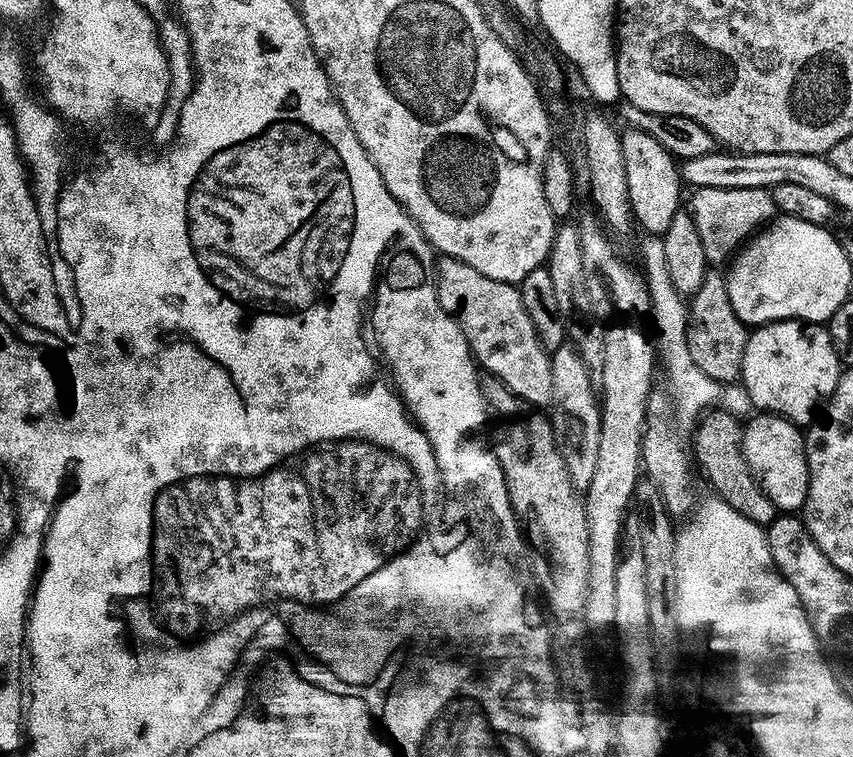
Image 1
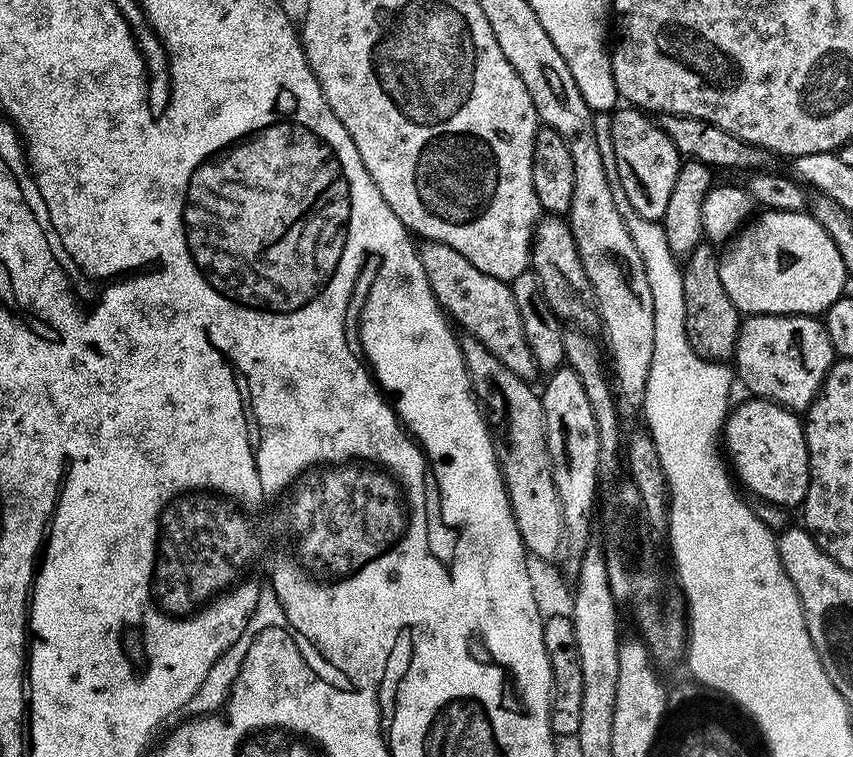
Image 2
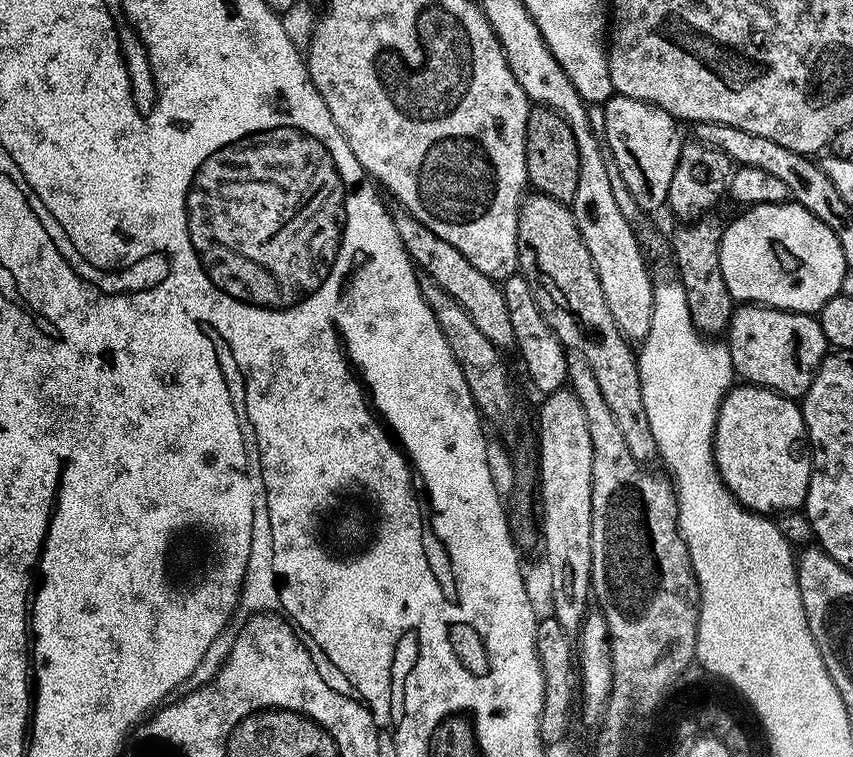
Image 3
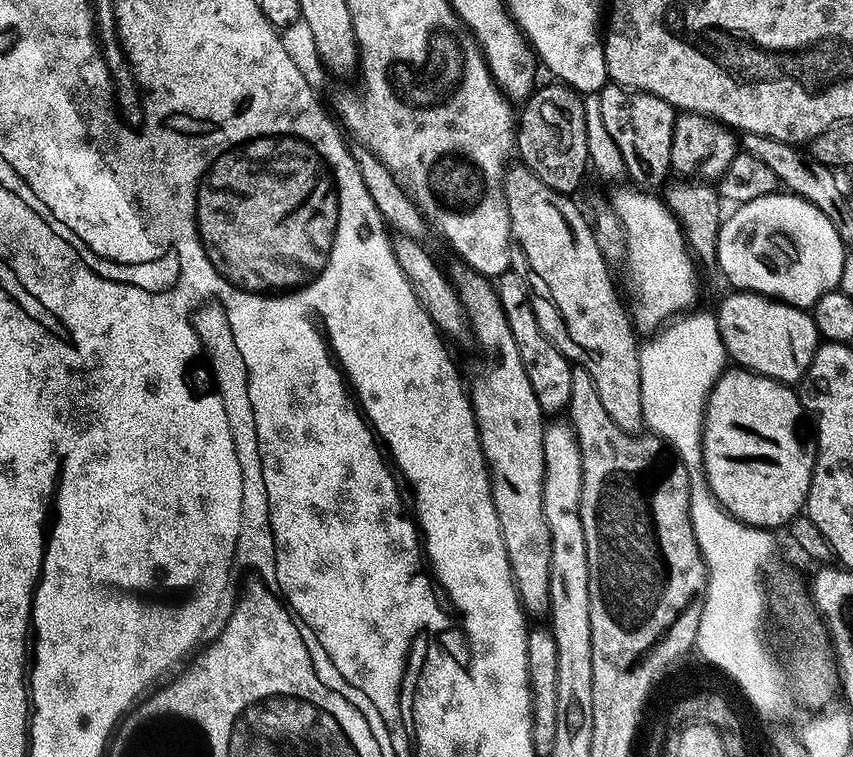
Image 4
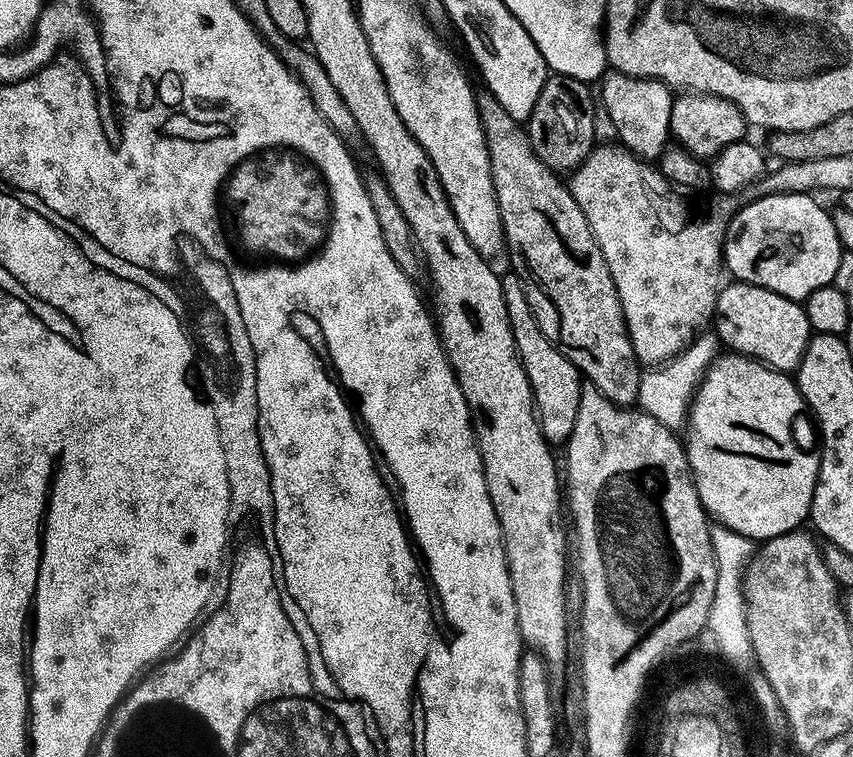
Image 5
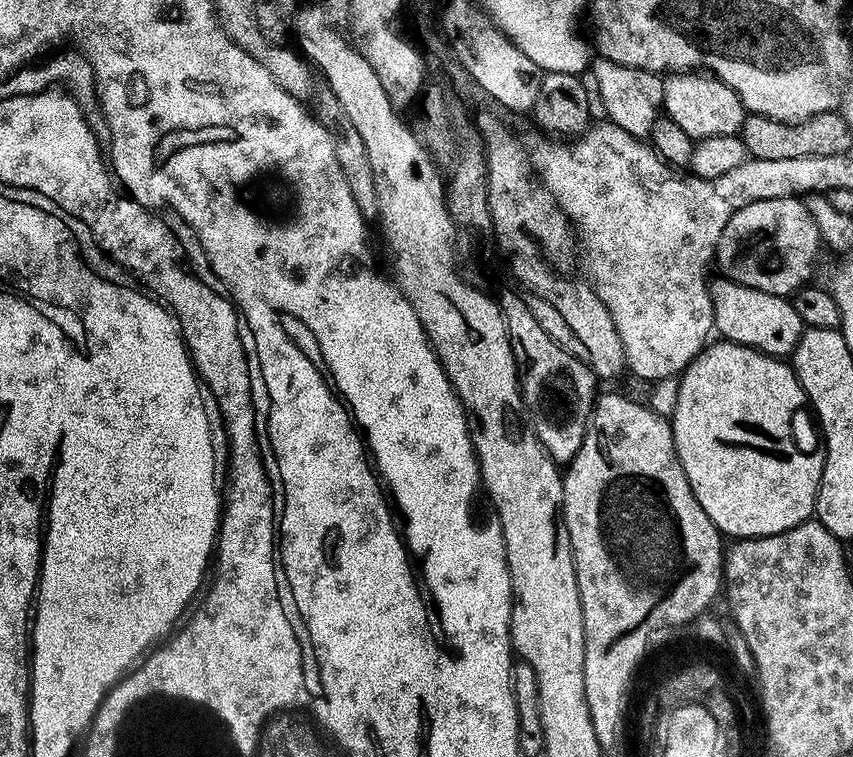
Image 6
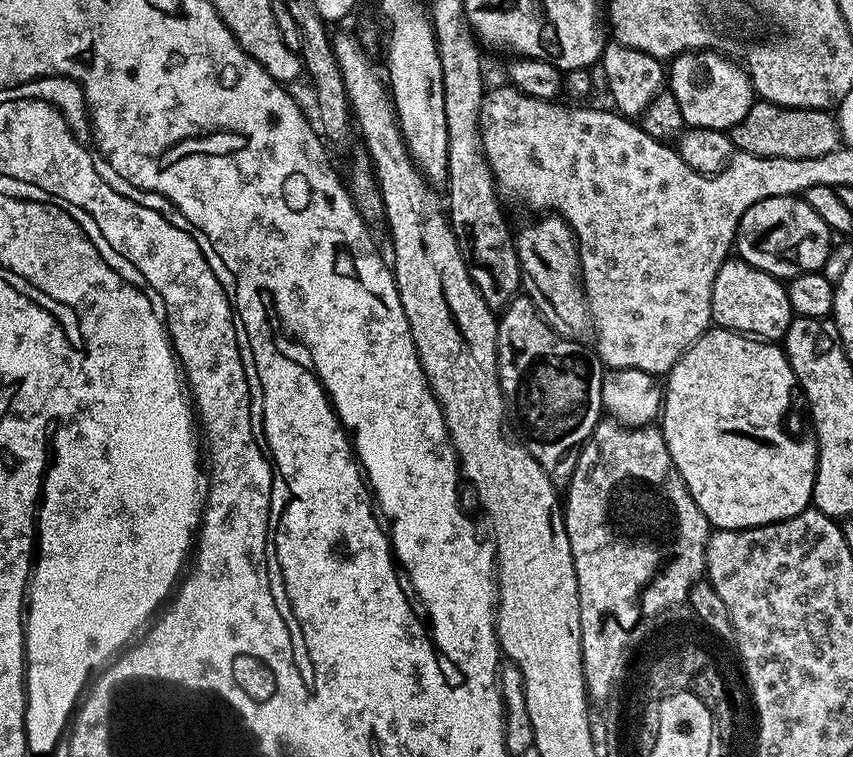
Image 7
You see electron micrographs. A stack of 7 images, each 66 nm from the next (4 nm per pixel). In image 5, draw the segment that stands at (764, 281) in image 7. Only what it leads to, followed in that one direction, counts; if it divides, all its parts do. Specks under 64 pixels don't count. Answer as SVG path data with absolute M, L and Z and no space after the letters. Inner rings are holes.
M725 283L716 297L714 313L715 335L725 349L750 356L778 372L791 373L800 367L800 360L808 349L810 329L803 307L797 301L757 284Z

